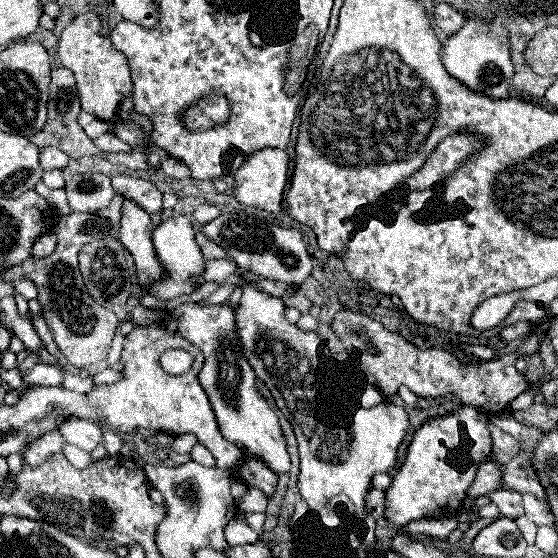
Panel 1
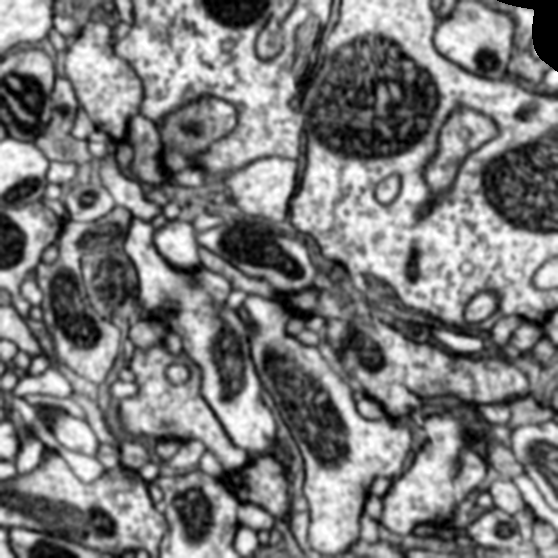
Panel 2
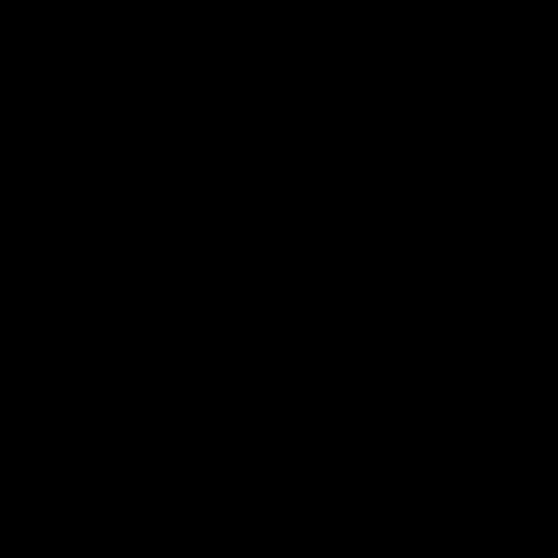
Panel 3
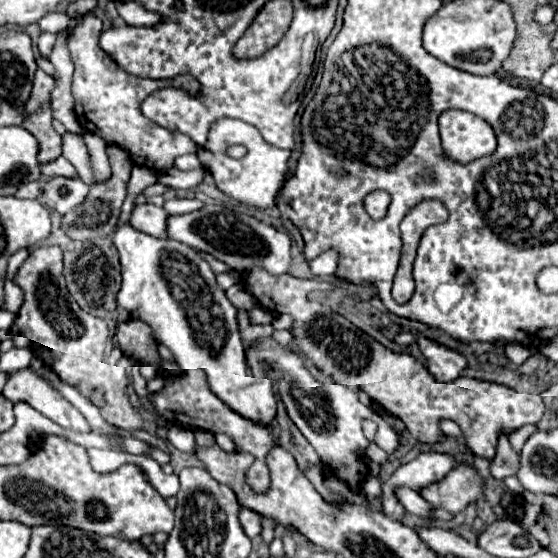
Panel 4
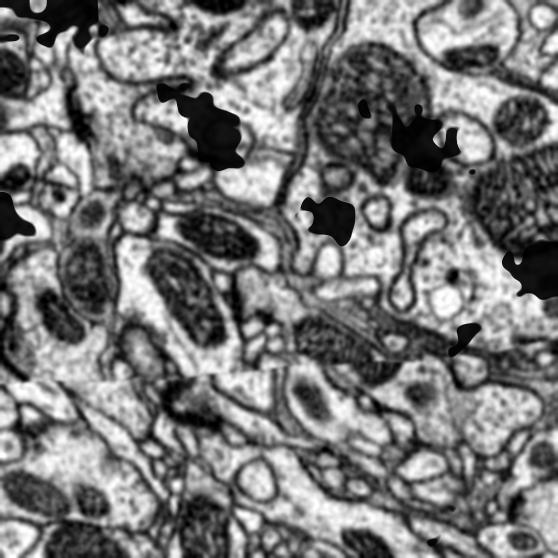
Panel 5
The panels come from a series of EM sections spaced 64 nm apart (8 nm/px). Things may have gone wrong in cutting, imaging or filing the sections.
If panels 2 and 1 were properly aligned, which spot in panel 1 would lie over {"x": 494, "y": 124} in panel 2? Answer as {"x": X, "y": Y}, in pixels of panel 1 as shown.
{"x": 498, "y": 134}

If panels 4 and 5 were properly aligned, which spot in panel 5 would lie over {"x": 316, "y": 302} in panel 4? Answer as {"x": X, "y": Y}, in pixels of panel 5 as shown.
{"x": 313, "y": 305}

